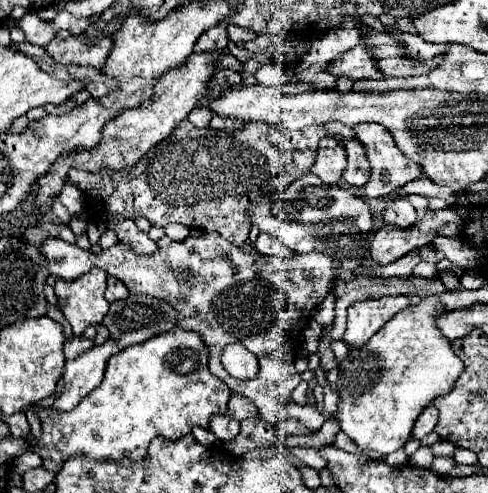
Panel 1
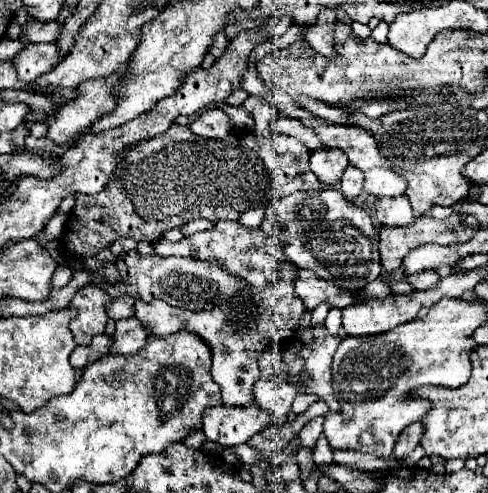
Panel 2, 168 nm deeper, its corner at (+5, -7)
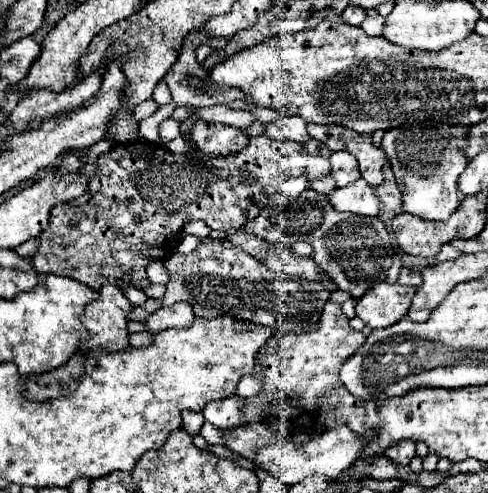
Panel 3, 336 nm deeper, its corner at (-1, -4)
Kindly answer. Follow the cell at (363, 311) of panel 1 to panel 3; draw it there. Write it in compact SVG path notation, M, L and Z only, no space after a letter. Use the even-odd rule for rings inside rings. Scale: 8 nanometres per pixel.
M378 283L356 301L356 317L360 317L370 329L384 329L394 325L406 317L414 293L414 287Z

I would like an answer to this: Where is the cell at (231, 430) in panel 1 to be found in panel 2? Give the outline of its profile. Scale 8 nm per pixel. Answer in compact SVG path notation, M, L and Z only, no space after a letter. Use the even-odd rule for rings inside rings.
M258 404L250 406L212 406L202 414L202 432L208 440L222 444L224 448L244 444L264 428L262 414L266 412Z

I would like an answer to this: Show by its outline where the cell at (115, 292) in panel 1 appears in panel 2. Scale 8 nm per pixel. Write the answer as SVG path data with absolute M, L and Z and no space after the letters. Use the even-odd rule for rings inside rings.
M134 296L114 298L112 304L106 308L106 312L112 320L122 320L122 318L134 316Z

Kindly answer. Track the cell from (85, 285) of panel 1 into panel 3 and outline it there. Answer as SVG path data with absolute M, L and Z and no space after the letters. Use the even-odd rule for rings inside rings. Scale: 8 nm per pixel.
M104 285L98 289L98 299L90 301L80 317L88 337L81 345L86 349L103 348L106 351L122 351L128 347L126 313L132 303L116 285Z

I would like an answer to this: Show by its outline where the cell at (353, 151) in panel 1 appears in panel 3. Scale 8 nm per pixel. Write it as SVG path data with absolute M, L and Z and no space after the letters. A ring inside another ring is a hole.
M356 179L344 189L336 189L330 195L330 203L338 211L350 211L356 215L378 215L378 197L376 189L366 185L362 179Z

